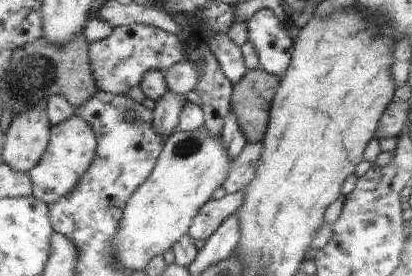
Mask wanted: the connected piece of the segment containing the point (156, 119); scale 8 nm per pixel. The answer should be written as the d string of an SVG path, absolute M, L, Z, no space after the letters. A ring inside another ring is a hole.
M173 91L163 95L153 108L153 127L155 131L159 135L163 135L165 139L178 132L179 117L186 104L185 95L177 95Z

